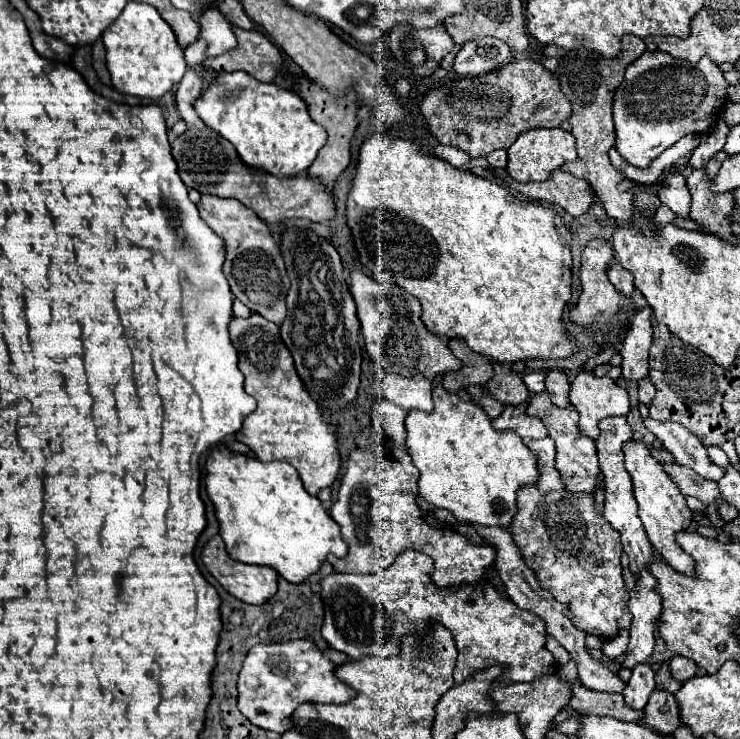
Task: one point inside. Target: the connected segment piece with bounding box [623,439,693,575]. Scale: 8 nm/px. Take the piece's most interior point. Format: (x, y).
(663, 510)

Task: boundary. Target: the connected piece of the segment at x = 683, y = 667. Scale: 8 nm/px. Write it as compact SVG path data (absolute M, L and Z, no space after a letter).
M675 655L669 661L669 669L671 669L671 675L677 681L687 681L687 679L691 679L691 677L695 677L699 673L699 667L695 665L695 661L687 659L687 657L681 657L681 655Z

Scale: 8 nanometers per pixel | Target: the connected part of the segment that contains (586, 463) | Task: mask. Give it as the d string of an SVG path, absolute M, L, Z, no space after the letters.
M535 393L529 397L527 403L527 415L539 417L545 427L549 429L549 437L555 441L557 447L557 459L555 459L555 467L561 473L561 479L565 481L565 487L569 491L585 491L585 493L593 493L595 485L601 483L601 471L599 471L599 463L597 463L597 453L595 453L595 441L589 437L583 437L577 429L577 419L579 413L573 407L561 409L557 405L551 403L549 395L543 393Z

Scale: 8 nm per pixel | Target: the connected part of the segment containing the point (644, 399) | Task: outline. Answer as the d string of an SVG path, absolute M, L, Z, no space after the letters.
M647 377L641 379L641 381L639 381L639 403L649 405L649 403L653 401L653 397L655 397L655 387L653 387L653 383L651 383Z

